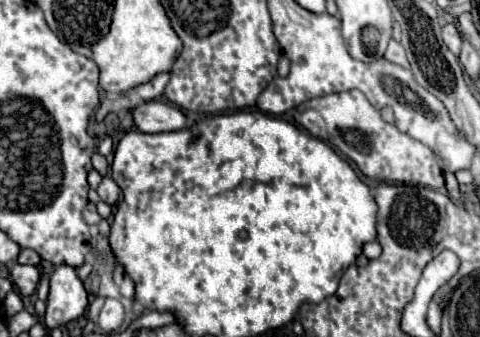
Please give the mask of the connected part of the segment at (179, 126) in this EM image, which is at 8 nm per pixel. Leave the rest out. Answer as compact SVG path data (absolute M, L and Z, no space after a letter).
M145 102L133 110L135 126L141 132L155 134L155 132L173 132L187 128L185 114L167 102Z

